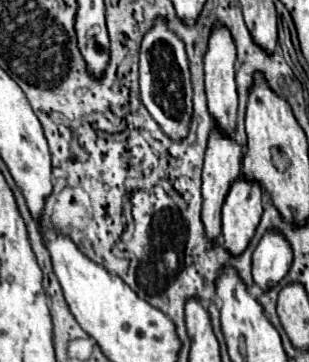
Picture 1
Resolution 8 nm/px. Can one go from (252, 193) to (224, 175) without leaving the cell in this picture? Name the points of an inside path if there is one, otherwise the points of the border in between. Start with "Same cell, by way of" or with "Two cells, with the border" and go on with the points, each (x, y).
Two cells, with the border (222, 236), (222, 206), (224, 205), (230, 186), (232, 186), (234, 180), (237, 180), (241, 175)

